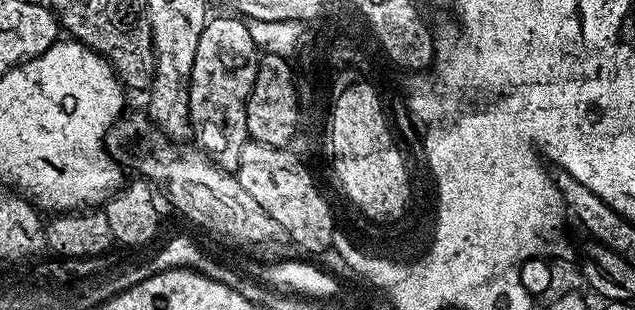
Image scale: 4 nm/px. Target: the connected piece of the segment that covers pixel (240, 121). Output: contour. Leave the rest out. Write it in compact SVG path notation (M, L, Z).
M219 16L216 20L215 17L208 19L205 30L201 30L201 42L197 42L197 58L193 58L189 106L191 107L191 130L194 139L196 141L199 139L198 147L216 166L234 173L239 166L241 150L249 143L247 99L253 90L253 82L257 78L257 66L261 52L255 47L247 24L242 19L231 16Z

